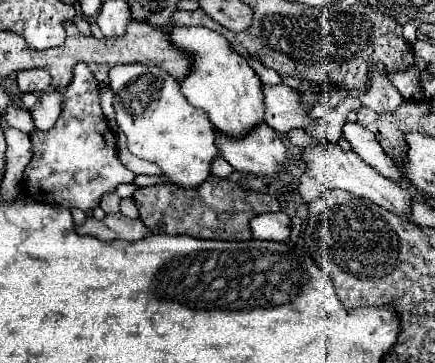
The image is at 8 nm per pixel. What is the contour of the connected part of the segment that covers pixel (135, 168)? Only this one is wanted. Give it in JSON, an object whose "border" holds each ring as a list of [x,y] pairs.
{"border":[[[111,124],[111,126],[113,126],[113,132],[115,132],[115,136],[117,136],[119,160],[123,162],[123,166],[127,166],[127,168],[129,168],[131,172],[135,172],[135,174],[161,176],[157,164],[151,164],[151,162],[147,162],[147,160],[143,160],[143,158],[135,158],[135,156],[131,156],[131,152],[127,152],[127,140],[125,140],[125,136],[123,136],[123,130],[117,128],[115,124]]]}

